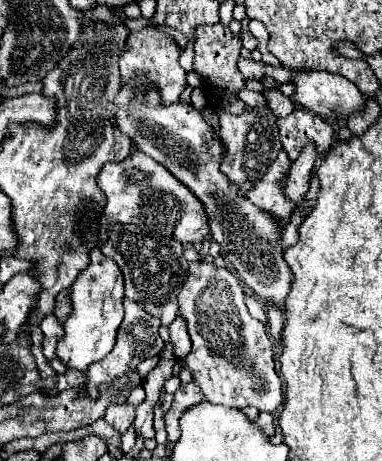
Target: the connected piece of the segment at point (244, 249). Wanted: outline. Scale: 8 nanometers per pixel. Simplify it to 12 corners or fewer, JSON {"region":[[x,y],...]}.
{"region":[[155,84],[115,126],[201,200],[225,262],[283,310],[293,272],[279,220],[219,170],[225,148],[191,102]]}

